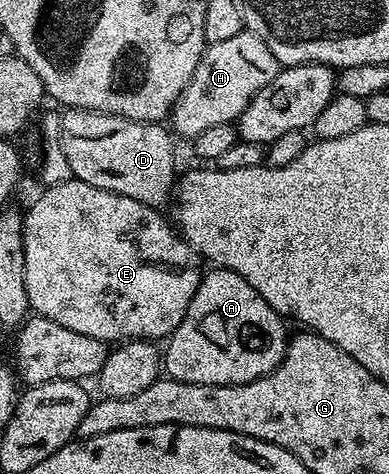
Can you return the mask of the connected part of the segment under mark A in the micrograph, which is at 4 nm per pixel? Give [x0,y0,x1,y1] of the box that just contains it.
[163,267,286,385]

